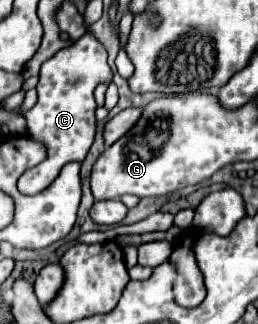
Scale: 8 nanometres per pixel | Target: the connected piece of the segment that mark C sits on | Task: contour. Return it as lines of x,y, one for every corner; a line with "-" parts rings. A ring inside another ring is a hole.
84,34
70,48
58,50
58,54
42,64
40,82
36,86
38,102
24,114
24,118
28,122
28,136
46,144
48,158
20,176
18,190
22,194
42,192
54,182
64,164
74,160
82,162
86,158
96,134
96,102
92,92
100,82
112,82
112,70
106,58
108,54
104,46
92,34

